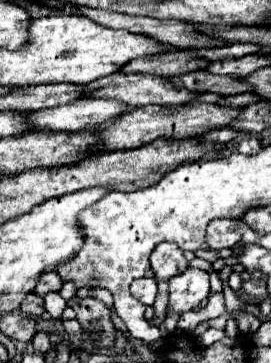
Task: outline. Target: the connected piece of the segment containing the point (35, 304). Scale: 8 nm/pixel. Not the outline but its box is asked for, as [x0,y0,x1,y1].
[20,293,44,317]

